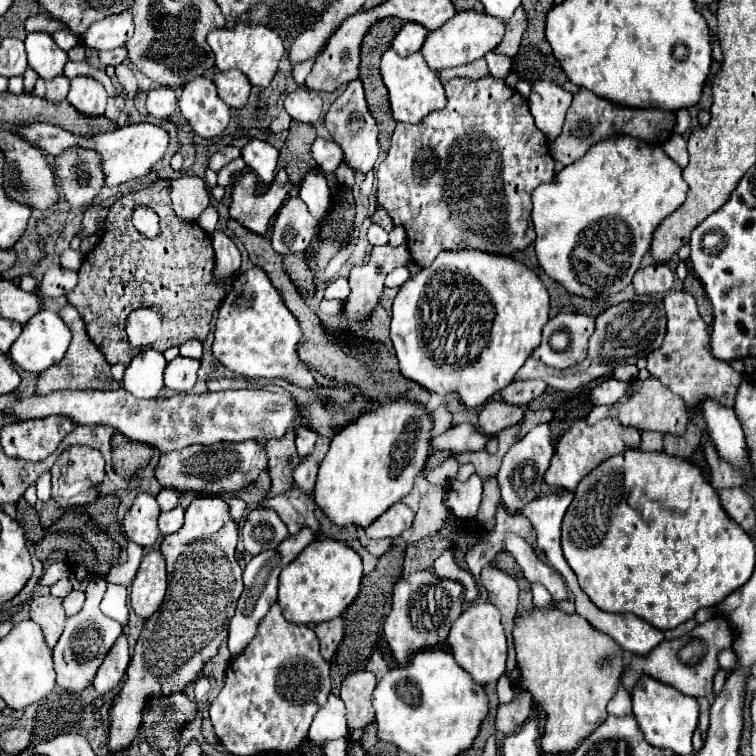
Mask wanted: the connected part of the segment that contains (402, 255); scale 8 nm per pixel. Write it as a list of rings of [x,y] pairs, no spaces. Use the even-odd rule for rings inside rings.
[[[389,245],[373,247],[369,263],[351,269],[349,275],[351,295],[347,297],[345,305],[347,319],[359,319],[359,321],[367,319],[371,309],[379,305],[385,277],[395,267],[405,267],[409,261],[411,255],[407,253],[407,245],[401,245],[399,249],[391,249]]]

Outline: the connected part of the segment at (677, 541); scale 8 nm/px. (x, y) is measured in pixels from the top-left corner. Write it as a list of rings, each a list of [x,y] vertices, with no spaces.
[[[627,449],[625,453],[603,461],[603,465],[599,465],[587,477],[583,477],[583,481],[577,485],[575,497],[573,497],[569,509],[563,517],[561,547],[563,547],[563,555],[569,563],[569,567],[573,569],[573,573],[579,579],[581,589],[589,595],[589,599],[599,609],[609,611],[609,613],[633,613],[633,615],[645,619],[647,623],[655,625],[661,631],[675,629],[677,625],[685,623],[687,619],[693,619],[693,615],[699,609],[715,607],[717,603],[721,603],[729,593],[733,593],[735,589],[739,589],[741,585],[745,585],[749,581],[753,567],[755,567],[755,543],[753,543],[753,539],[747,533],[743,533],[743,529],[739,529],[739,525],[735,525],[723,513],[723,507],[719,503],[719,495],[715,493],[715,489],[711,489],[709,481],[701,475],[701,469],[697,465],[683,461],[683,459],[671,457],[667,453],[645,453],[639,449]]]

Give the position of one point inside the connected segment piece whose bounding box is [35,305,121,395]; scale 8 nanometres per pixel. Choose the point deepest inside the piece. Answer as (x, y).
(83, 367)

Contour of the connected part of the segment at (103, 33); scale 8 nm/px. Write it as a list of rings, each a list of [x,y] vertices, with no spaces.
[[[121,13],[115,17],[107,17],[95,25],[91,25],[91,29],[85,31],[85,37],[81,37],[81,41],[95,51],[107,51],[107,49],[115,49],[115,47],[123,47],[127,43],[127,39],[133,33],[133,25],[131,25],[131,13]]]

